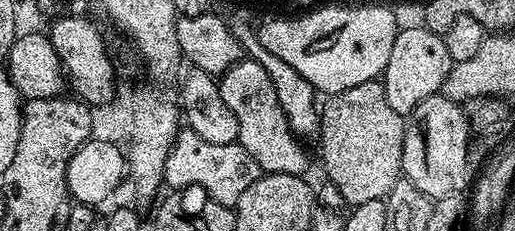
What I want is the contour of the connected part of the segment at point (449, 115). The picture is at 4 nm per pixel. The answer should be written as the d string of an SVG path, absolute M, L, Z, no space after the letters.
M437 95L427 97L422 103L418 103L414 120L420 124L420 129L424 132L424 149L420 149L419 127L409 124L404 131L400 164L403 176L412 181L427 197L433 199L449 197L455 193L463 194L469 188L470 178L474 173L473 167L471 169L468 166L470 128L465 110L457 102Z

